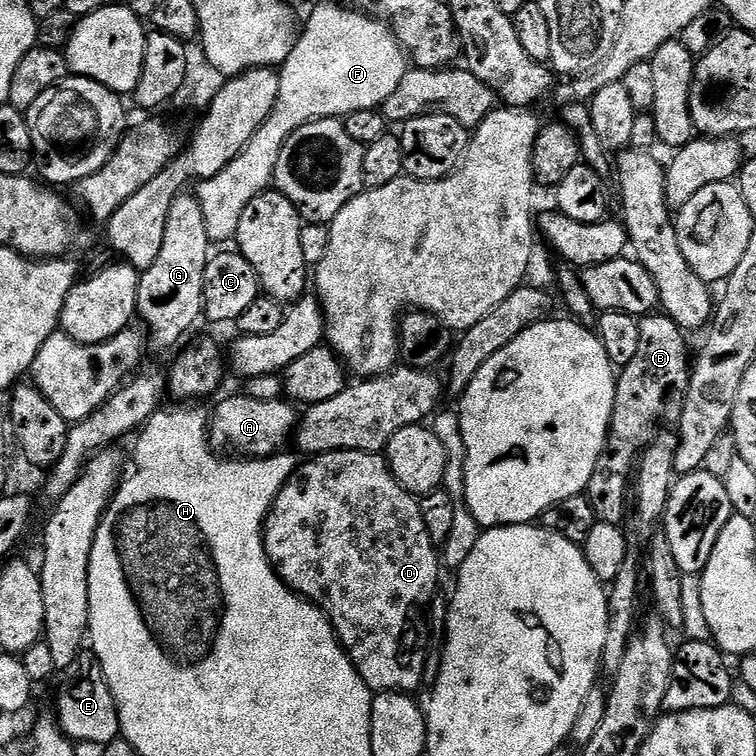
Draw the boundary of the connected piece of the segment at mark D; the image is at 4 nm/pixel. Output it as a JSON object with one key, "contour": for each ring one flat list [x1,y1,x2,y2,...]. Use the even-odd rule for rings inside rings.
{"contour":[[342,450,305,459,268,512,264,549,285,584,325,612,344,652,373,693,415,693,429,667,424,611,436,596,442,560,422,522,420,500,396,480,383,455]]}

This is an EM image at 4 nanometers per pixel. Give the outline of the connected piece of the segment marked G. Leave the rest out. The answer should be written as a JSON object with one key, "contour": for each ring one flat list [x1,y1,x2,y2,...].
{"contour":[[181,194,174,198,174,206,170,206,170,215,166,218,166,235,162,241,162,251,154,266,143,269,138,286,139,319,146,325,146,336,156,348,172,348,199,320,204,316,204,279,210,255,210,241,206,234,206,218,202,215,202,206,194,194]]}

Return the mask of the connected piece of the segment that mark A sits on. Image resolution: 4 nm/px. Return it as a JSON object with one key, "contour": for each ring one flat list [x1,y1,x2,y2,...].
{"contour":[[246,394,228,396,210,416,210,428,233,448,233,453,244,458,275,456,281,451,284,443,298,427,298,412,287,399,281,398,270,402,258,402,258,398,250,398]]}

